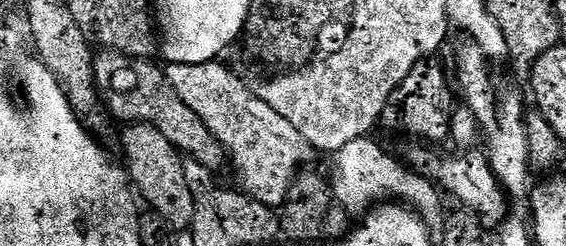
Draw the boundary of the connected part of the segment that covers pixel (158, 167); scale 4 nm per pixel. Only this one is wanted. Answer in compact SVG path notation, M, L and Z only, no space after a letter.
M135 122L123 130L126 130L122 134L122 150L126 153L124 166L137 193L141 197L143 194L150 201L149 209L164 216L164 220L171 226L189 227L194 220L194 197L184 176L183 155L165 136L160 136L160 132L156 132L156 128L146 122Z

